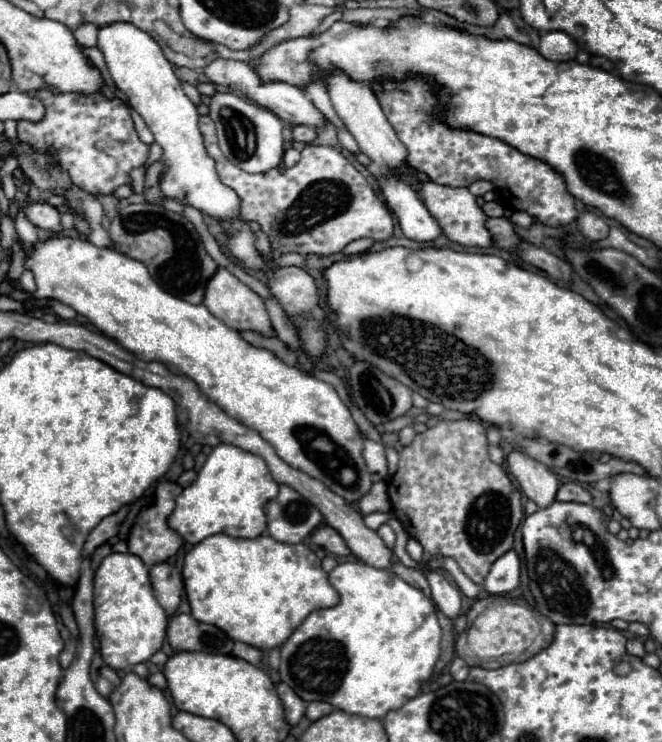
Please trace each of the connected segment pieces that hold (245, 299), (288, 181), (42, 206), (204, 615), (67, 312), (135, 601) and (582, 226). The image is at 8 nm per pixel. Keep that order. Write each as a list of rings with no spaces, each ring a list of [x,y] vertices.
[[[218,267],[214,277],[206,285],[206,295],[204,295],[204,305],[212,315],[222,319],[230,329],[234,331],[258,331],[262,335],[274,335],[272,323],[268,319],[266,305],[258,293],[254,293],[250,287],[246,287],[236,275],[232,275],[226,267]]]
[[[208,115],[200,117],[200,131],[208,155],[216,161],[220,181],[234,189],[242,199],[238,219],[260,223],[260,229],[270,237],[272,249],[280,251],[282,255],[332,255],[340,253],[354,239],[370,237],[376,241],[386,241],[392,235],[392,213],[372,191],[362,173],[354,169],[354,165],[340,151],[332,147],[306,145],[302,159],[294,167],[284,171],[274,167],[268,173],[250,175],[220,153],[216,129]]]
[[[32,203],[32,205],[28,205],[26,217],[40,229],[46,229],[46,231],[52,231],[52,233],[62,231],[60,213],[56,211],[56,207],[52,207],[48,203]]]
[[[222,533],[210,535],[188,551],[182,575],[186,597],[192,607],[192,617],[196,621],[216,625],[234,641],[248,643],[260,651],[280,647],[312,611],[334,607],[340,601],[336,589],[328,583],[328,575],[320,567],[320,559],[312,553],[312,549],[308,549],[304,543],[276,543],[276,539],[270,535],[260,535],[256,539],[238,539]]]
[[[50,301],[50,305],[52,305],[52,311],[54,311],[58,317],[66,319],[66,321],[70,321],[70,319],[76,317],[76,311],[74,311],[72,307],[68,307],[68,305],[62,305],[62,303],[58,303],[58,301]]]
[[[110,553],[100,563],[94,577],[94,625],[100,635],[100,653],[112,669],[130,669],[160,651],[168,617],[154,597],[150,571],[140,557],[132,553]]]
[[[582,213],[580,217],[578,217],[578,229],[580,229],[580,233],[584,235],[584,237],[588,237],[588,239],[592,239],[592,241],[598,241],[598,239],[604,239],[606,235],[608,235],[608,225],[600,219],[600,217],[596,217],[594,213]]]

